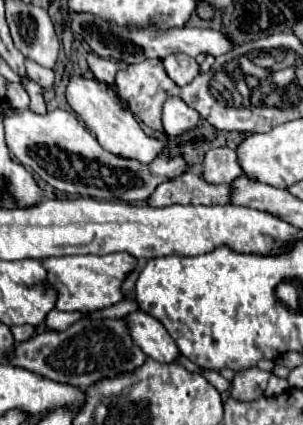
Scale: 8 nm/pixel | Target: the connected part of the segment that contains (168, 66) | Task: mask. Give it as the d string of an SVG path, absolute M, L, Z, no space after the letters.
M176 53L176 55L168 55L164 59L164 69L168 73L168 77L178 85L184 87L188 85L198 73L200 73L200 65L196 63L196 59L184 55L184 53Z

